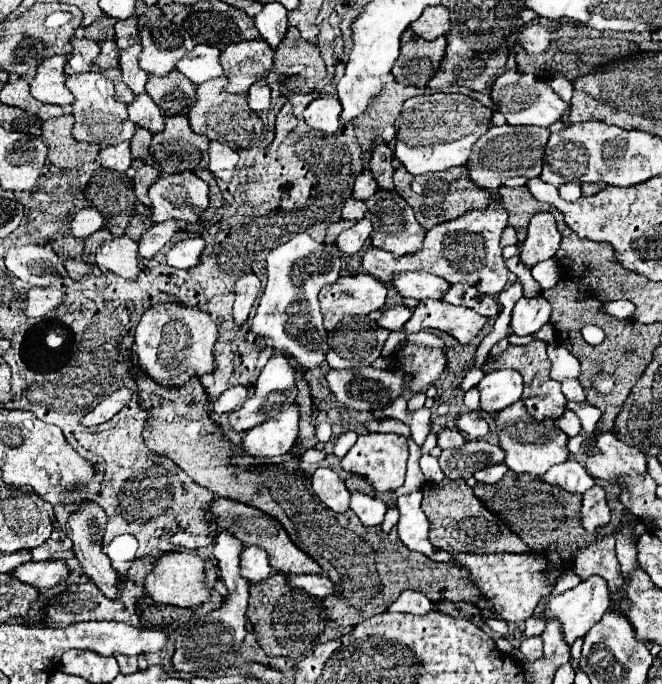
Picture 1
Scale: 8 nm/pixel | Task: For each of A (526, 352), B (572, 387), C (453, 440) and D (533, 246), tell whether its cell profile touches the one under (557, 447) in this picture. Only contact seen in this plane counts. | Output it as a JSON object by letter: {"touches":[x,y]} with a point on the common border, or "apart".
{"A":{"touches":[532,415]},"B":"apart","C":"apart","D":"apart"}

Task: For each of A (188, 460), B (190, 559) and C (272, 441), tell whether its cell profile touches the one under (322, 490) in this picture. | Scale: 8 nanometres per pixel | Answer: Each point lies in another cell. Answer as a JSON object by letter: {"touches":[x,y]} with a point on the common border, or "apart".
{"A":{"touches":[323,502]},"B":"apart","C":"apart"}

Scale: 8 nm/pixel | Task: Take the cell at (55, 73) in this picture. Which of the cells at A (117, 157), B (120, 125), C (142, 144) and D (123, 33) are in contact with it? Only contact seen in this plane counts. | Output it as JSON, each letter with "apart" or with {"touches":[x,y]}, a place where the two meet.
{"A":"apart","B":{"touches":[69,90]},"C":"apart","D":"apart"}

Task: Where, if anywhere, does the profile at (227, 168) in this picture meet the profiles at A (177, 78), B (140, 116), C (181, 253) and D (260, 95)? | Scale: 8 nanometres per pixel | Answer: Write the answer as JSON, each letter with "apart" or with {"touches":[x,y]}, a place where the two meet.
{"A":"apart","B":"apart","C":"apart","D":"apart"}

